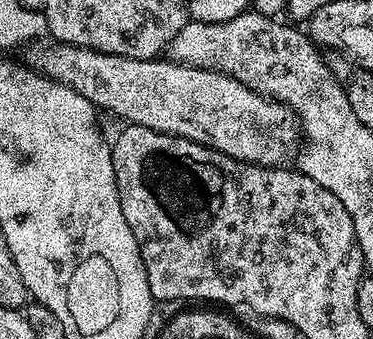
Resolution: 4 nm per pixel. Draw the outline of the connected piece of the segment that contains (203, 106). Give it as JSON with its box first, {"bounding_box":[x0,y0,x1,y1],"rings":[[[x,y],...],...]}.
{"bounding_box":[24,42,303,167],"rings":[[[45,42],[30,46],[24,62],[40,75],[46,75],[49,79],[75,89],[75,93],[87,97],[87,101],[91,101],[93,106],[102,112],[110,111],[111,114],[125,119],[121,121],[126,124],[155,129],[168,135],[178,135],[232,159],[254,163],[260,167],[284,167],[292,164],[297,158],[303,142],[303,132],[292,109],[284,107],[276,99],[269,99],[266,95],[247,89],[247,85],[235,81],[235,77],[224,75],[222,71],[188,67],[185,63],[174,63],[165,57],[132,59],[111,53],[99,53],[95,49],[76,47],[70,43]]]}

